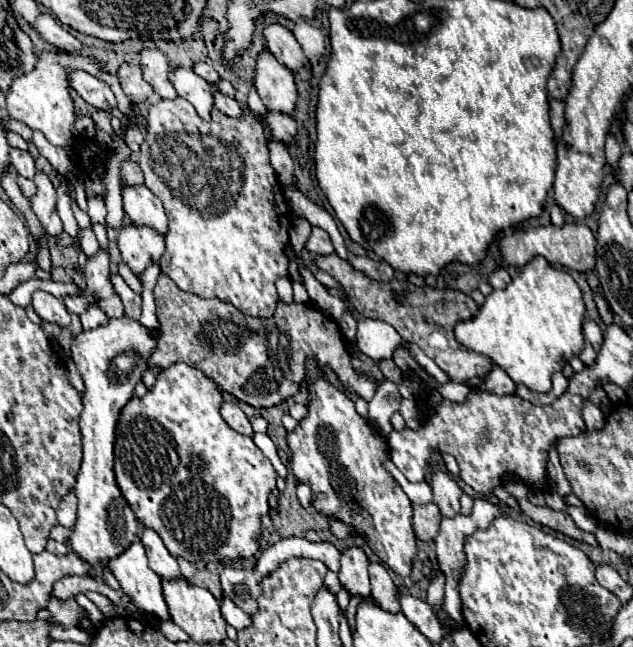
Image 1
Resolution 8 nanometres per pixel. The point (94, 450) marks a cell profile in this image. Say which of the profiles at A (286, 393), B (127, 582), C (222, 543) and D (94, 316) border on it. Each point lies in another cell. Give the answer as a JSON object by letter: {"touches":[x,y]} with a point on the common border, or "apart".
{"A":{"touches":[152,349]},"B":{"touches":[120,553]},"C":{"touches":[114,463]},"D":{"touches":[98,326]}}

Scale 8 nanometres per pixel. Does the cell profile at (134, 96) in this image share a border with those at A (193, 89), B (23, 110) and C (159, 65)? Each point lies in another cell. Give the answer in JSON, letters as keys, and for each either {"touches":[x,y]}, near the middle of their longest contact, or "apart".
{"A":"apart","B":{"touches":[118,80]},"C":{"touches":[144,78]}}

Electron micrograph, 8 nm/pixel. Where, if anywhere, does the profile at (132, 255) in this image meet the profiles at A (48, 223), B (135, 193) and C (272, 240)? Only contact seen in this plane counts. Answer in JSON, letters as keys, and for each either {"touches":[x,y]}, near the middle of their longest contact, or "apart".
{"A":"apart","B":{"touches":[148,226]},"C":{"touches":[164,249]}}

